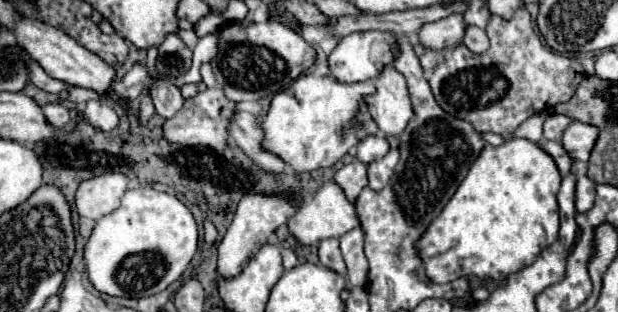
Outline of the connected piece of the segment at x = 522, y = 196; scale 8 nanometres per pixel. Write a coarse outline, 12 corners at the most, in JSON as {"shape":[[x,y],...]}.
{"shape":[[487,144],[415,242],[427,278],[501,280],[557,240],[561,176]]}

